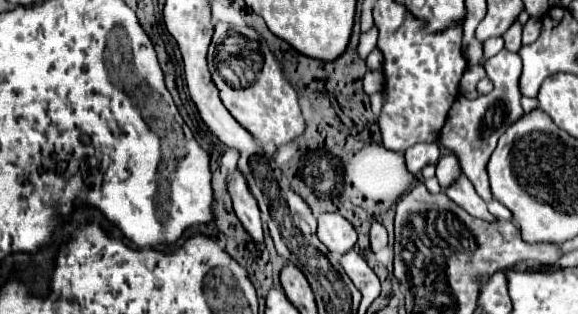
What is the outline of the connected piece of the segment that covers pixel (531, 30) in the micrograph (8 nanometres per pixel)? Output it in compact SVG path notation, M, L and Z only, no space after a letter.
M528 19L528 23L524 25L524 31L522 31L522 45L530 45L538 39L540 35L540 23L536 19Z

